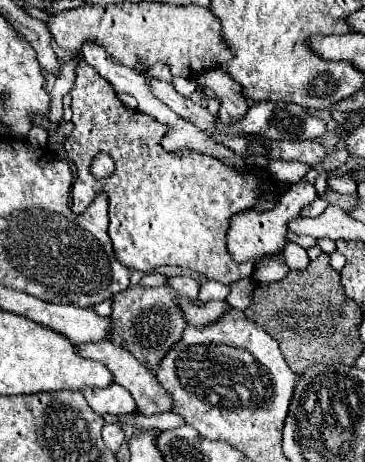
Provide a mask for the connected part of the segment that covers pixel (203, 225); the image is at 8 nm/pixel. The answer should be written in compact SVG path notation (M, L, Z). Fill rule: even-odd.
M79 55L73 57L77 61L75 67L75 81L71 89L71 109L73 109L73 125L75 129L65 139L65 151L69 159L77 167L77 179L73 183L73 211L83 213L103 191L109 199L109 237L113 241L115 257L125 265L139 269L143 273L151 273L155 267L161 265L179 265L185 269L193 269L203 273L207 279L219 281L223 285L235 283L239 279L251 277L255 271L255 265L263 259L279 257L279 253L265 253L261 257L237 263L233 261L231 253L227 251L227 231L229 231L229 219L235 213L247 211L259 203L261 195L277 195L279 185L271 181L269 173L265 169L233 169L229 163L223 163L211 155L205 155L195 149L185 149L177 153L169 153L161 147L163 137L167 135L167 125L159 123L157 119L151 119L149 115L143 115L141 111L133 111L125 107L119 97L115 95L113 87L93 69L89 67ZM97 153L107 153L115 161L115 175L109 179L97 181L90 171L89 165Z

